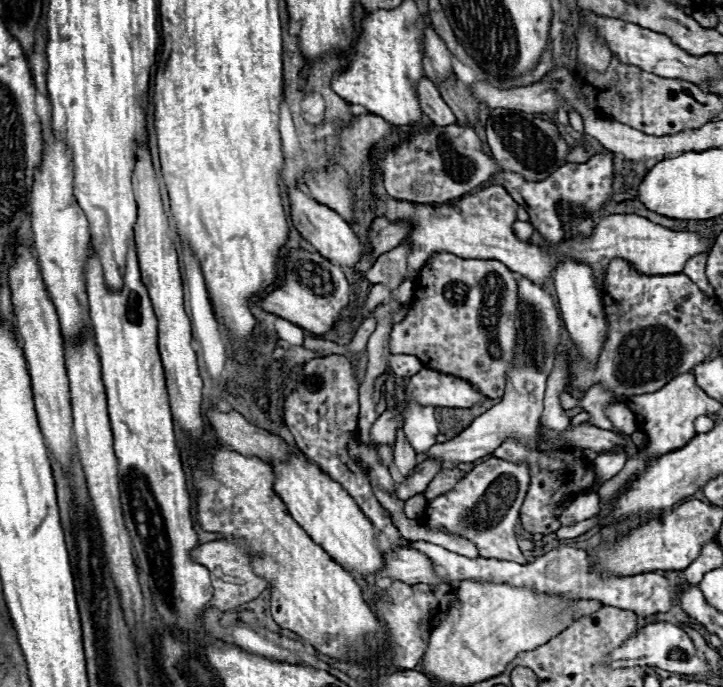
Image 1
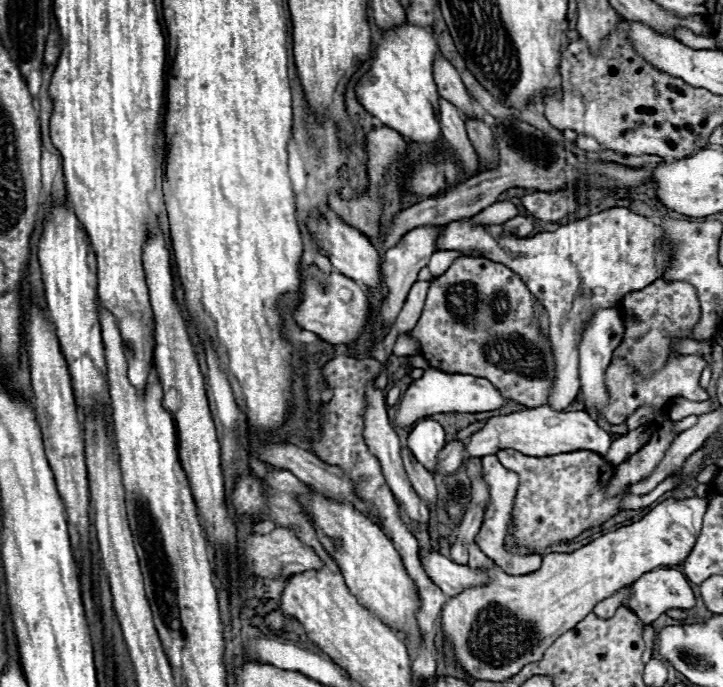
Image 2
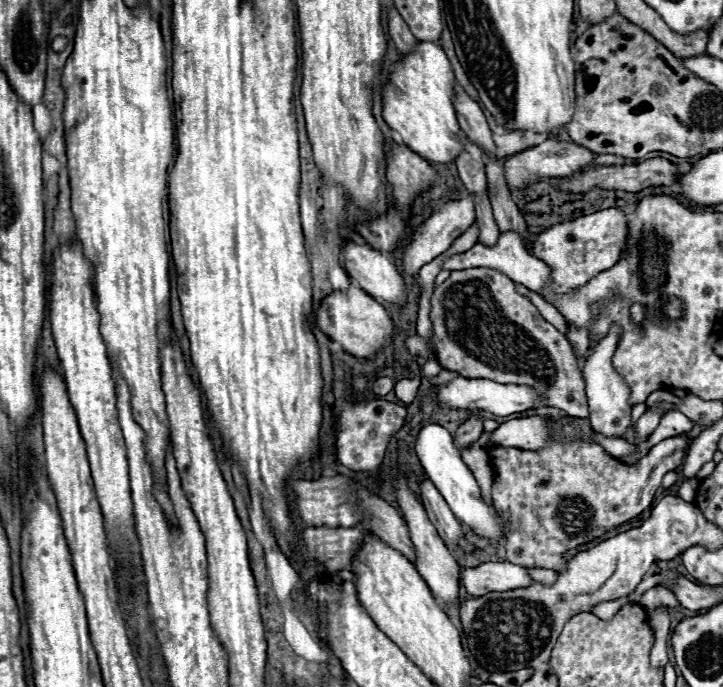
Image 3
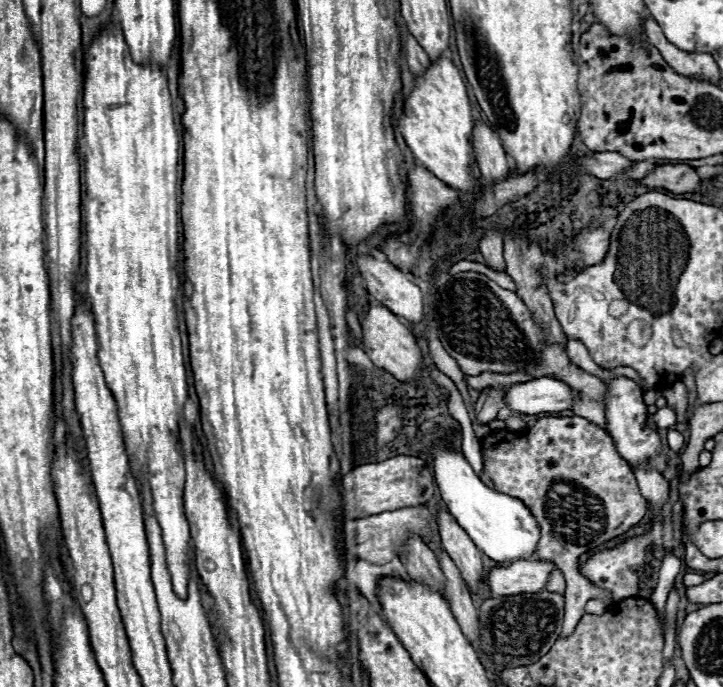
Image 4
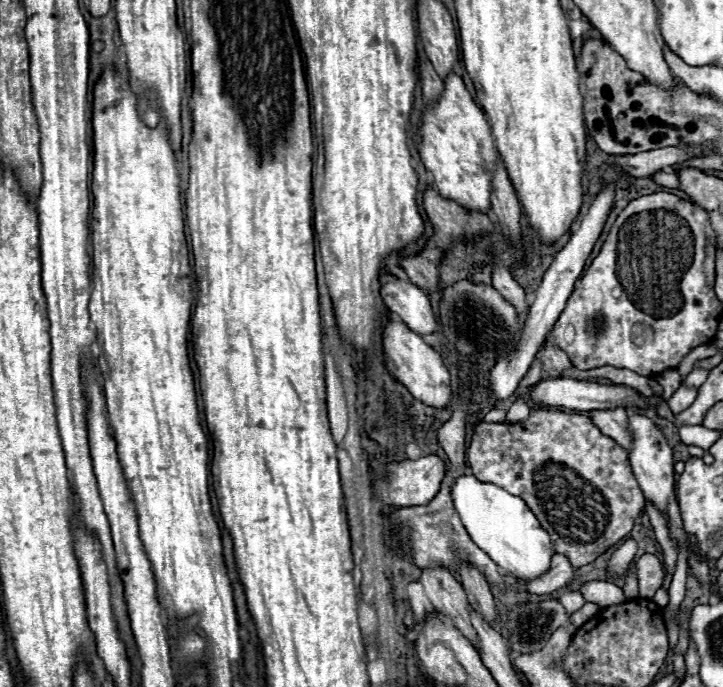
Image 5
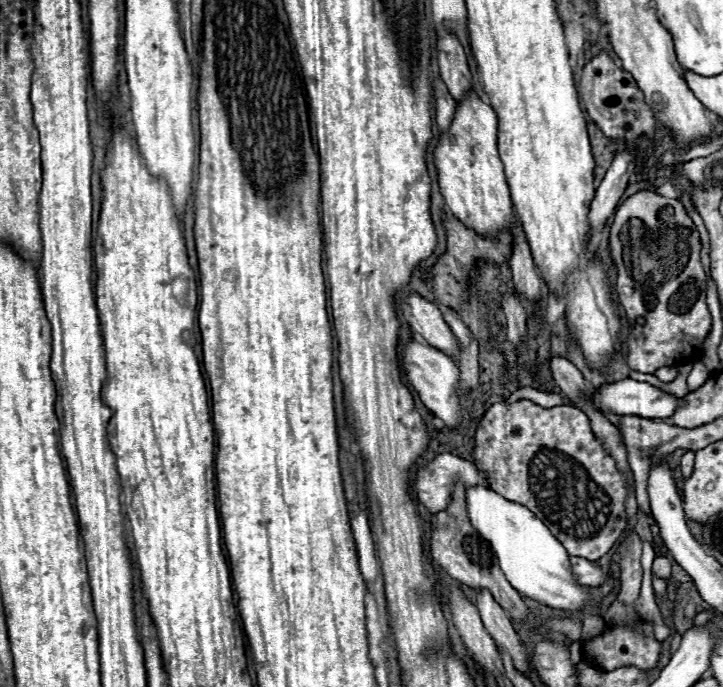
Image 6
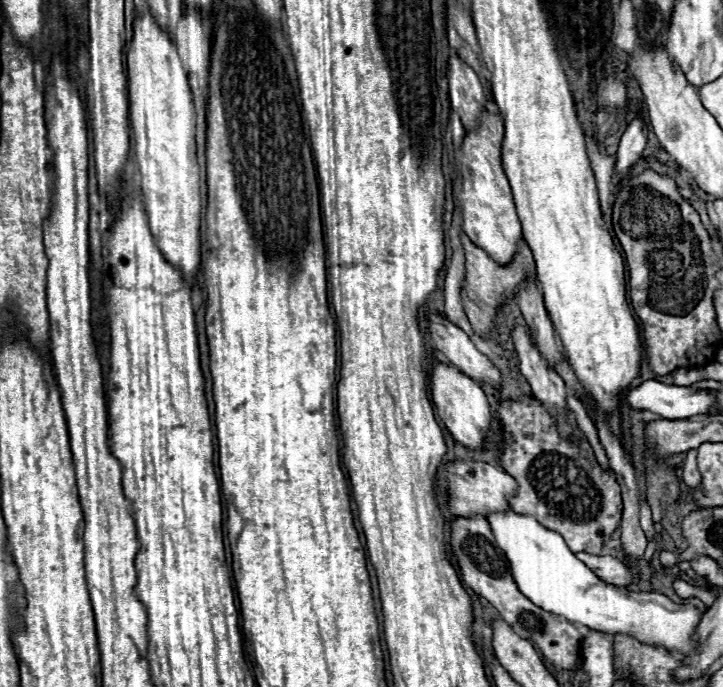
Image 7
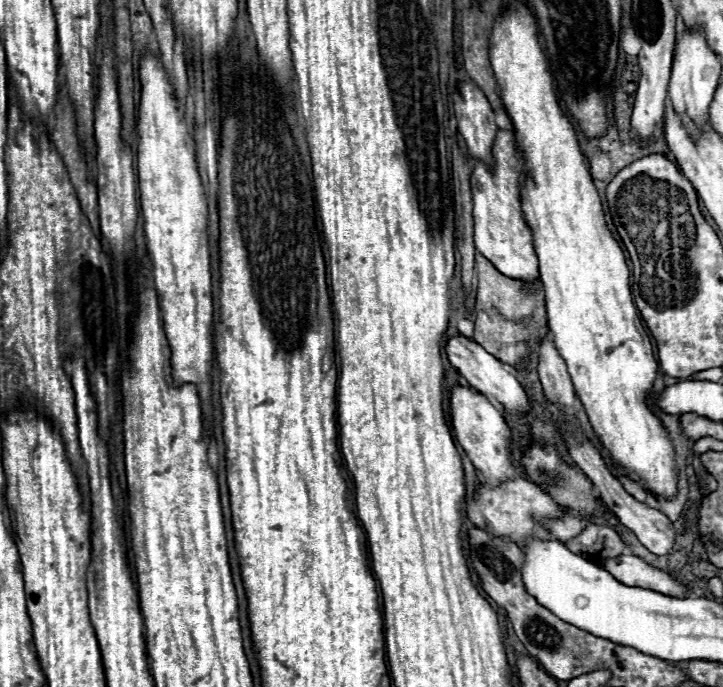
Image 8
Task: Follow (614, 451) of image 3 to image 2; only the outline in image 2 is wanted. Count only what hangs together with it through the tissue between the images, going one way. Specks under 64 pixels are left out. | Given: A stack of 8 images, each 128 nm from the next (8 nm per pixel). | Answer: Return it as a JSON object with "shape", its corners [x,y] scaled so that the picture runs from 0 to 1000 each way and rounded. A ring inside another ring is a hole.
{"shape":[[[741,591],[741,594],[725,594],[705,603],[680,606],[672,611],[669,623],[658,626],[642,640],[642,652],[650,667],[667,667],[675,661],[683,661],[692,655],[692,632],[694,632],[694,652],[708,652],[730,664],[763,664],[777,658],[794,658],[794,655],[816,655],[824,661],[841,658],[841,632],[833,629],[824,614],[816,608],[813,600],[797,597],[797,600],[766,600],[761,591]]]}

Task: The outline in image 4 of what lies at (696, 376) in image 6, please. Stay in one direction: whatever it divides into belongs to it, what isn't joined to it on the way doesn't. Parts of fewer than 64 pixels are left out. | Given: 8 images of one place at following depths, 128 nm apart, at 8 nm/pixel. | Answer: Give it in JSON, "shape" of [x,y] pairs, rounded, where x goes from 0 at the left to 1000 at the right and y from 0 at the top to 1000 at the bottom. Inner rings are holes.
{"shape":[[[918,591],[918,594],[910,594],[907,603],[899,606],[899,611],[902,611],[902,617],[905,617],[907,623],[927,623],[927,620],[935,617],[935,603],[932,603],[929,594]]]}

